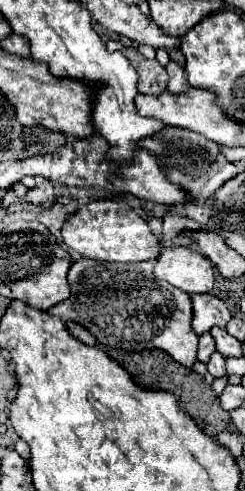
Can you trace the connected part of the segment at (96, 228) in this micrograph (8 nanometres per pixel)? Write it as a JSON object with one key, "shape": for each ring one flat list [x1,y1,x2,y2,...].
{"shape":[[116,199,88,201,80,211,72,213,62,227,64,243,82,257,98,261,154,261,160,253,160,243,150,231,148,221,130,205]]}

